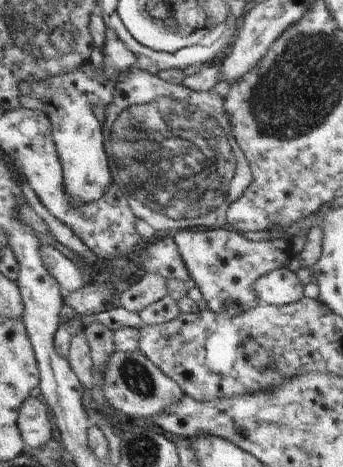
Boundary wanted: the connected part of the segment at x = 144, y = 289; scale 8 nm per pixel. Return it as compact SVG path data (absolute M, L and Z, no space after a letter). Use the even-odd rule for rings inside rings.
M145 274L141 282L129 286L129 290L121 294L121 304L125 310L139 314L165 300L169 294L169 280L163 274Z

